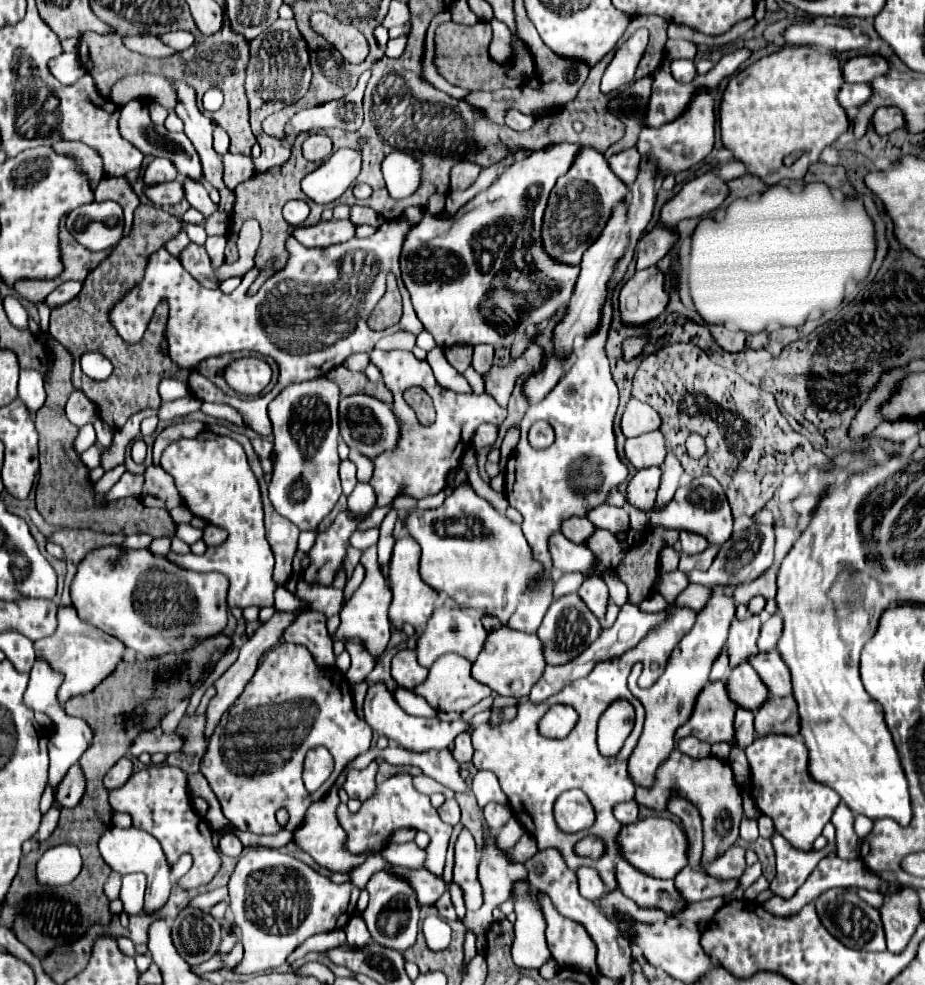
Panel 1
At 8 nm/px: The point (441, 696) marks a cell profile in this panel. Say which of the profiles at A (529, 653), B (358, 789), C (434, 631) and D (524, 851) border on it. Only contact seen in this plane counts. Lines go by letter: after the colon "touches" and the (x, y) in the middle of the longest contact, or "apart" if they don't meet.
A: touches (478, 679)
B: apart
C: touches (455, 654)
D: apart

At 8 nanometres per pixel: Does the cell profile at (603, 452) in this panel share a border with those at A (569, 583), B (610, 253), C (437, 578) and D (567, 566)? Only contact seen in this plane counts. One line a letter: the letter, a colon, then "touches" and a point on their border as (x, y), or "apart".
A: touches (552, 590)
B: touches (612, 270)
C: touches (533, 577)
D: touches (551, 555)

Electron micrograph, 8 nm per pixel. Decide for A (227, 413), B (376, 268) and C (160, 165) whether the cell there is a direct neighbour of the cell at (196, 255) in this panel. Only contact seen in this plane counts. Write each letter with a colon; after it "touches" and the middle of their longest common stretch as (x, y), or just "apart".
A: apart
B: touches (193, 276)
C: apart

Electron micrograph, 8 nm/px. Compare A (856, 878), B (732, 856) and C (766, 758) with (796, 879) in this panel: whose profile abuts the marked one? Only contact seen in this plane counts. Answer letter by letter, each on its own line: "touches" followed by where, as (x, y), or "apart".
A: touches (801, 885)
B: apart
C: touches (791, 843)

